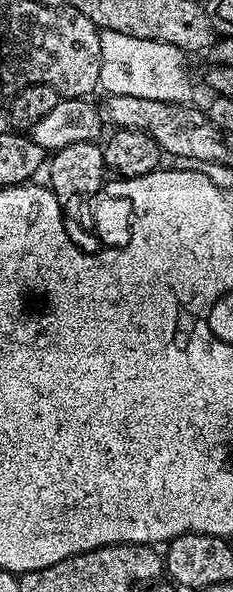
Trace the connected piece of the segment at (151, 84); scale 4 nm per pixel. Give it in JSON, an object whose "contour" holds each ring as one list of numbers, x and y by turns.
{"contour":[[104,29,100,31,100,48,102,65,100,66,100,87,108,95,125,95,126,97,146,97,150,101,167,103,188,103,192,95,192,83,184,72,185,56,177,47,168,47,165,43,142,41,138,37,126,37,126,33,114,33]]}

